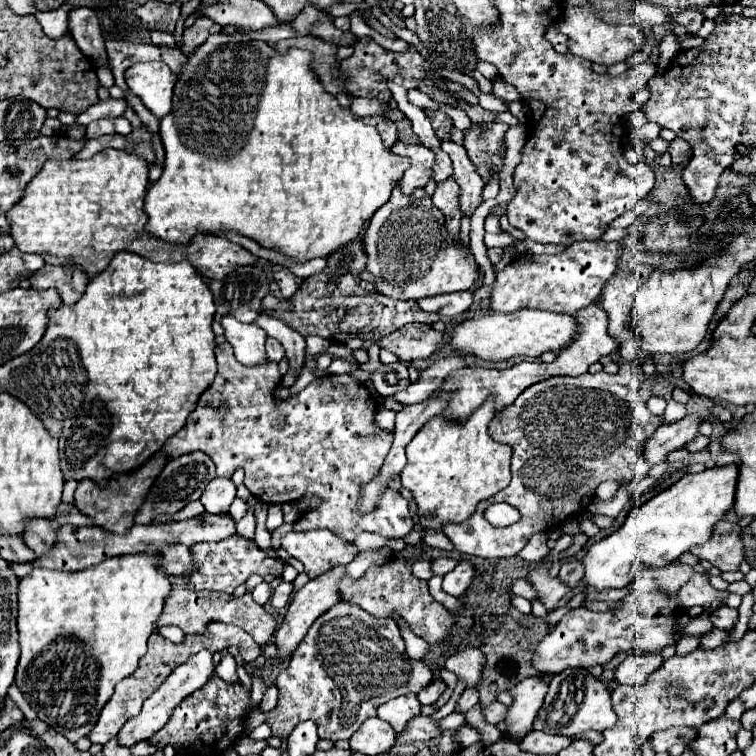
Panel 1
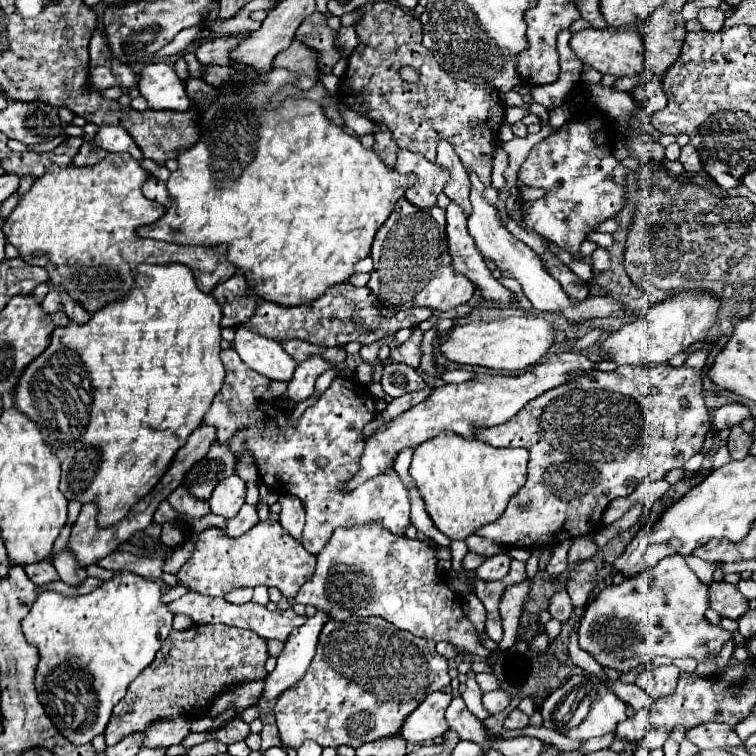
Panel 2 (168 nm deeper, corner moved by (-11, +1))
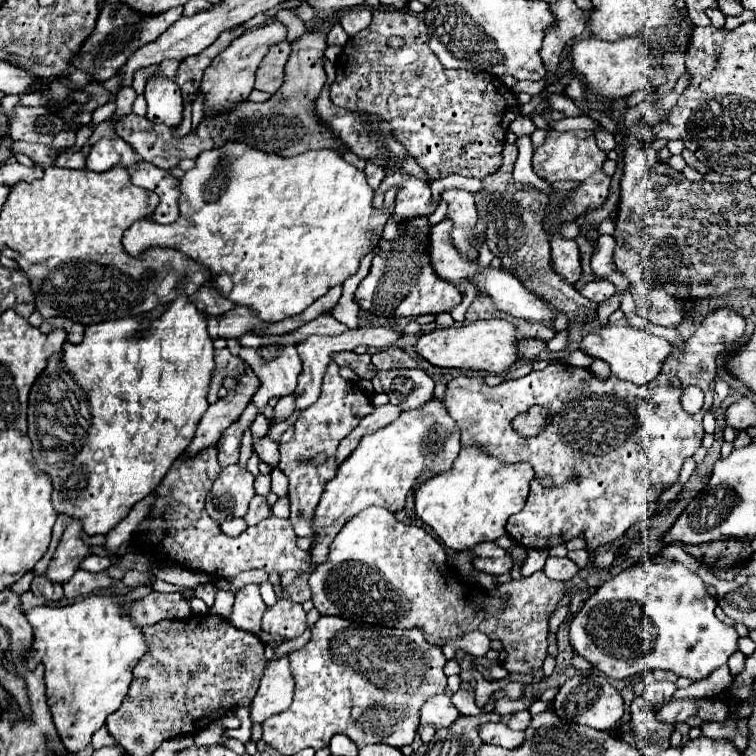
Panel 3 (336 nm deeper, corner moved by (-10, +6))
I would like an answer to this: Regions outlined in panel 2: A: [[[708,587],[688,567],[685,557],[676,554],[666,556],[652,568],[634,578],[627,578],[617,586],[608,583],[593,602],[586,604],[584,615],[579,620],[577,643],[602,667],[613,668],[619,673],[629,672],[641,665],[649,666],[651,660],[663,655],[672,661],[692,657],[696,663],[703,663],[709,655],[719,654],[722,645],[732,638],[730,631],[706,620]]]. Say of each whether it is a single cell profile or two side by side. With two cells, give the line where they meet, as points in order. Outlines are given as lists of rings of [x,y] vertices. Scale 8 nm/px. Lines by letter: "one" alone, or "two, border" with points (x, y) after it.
A: one

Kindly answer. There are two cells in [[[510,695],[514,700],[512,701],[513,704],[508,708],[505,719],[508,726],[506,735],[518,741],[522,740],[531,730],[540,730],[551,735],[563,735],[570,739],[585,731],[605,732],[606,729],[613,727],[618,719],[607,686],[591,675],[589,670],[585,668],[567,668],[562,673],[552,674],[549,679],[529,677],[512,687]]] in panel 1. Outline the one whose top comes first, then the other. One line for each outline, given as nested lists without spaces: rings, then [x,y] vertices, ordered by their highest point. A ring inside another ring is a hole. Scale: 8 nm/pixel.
[[[567,668],[549,677],[547,694],[541,710],[537,712],[532,730],[571,739],[585,731],[605,732],[617,723],[617,719],[607,686],[585,668]]]
[[[529,677],[510,690],[510,695],[514,700],[512,701],[513,704],[508,708],[505,723],[508,726],[506,735],[510,736],[511,739],[520,741],[527,733],[531,732],[537,712],[543,706],[545,694],[547,694],[548,690],[548,682],[549,679],[547,678]]]

